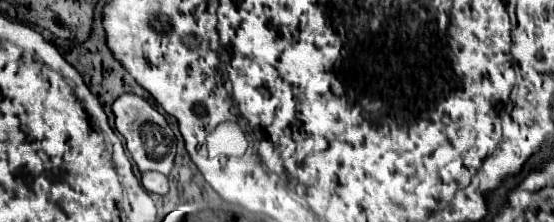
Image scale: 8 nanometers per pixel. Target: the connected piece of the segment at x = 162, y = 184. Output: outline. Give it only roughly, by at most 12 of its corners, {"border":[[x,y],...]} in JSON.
{"border":[[155,171],[141,173],[141,183],[149,193],[165,195],[167,177]]}

